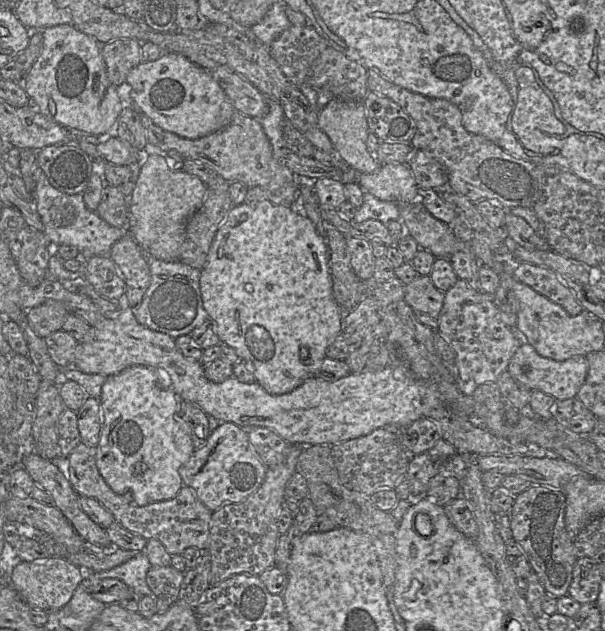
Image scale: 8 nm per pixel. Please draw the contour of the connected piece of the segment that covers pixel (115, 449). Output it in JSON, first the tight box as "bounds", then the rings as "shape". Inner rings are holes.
{"bounds":[96,366,195,506],"shape":[[[130,366],[108,376],[102,386],[103,427],[96,446],[96,465],[115,493],[131,492],[138,506],[169,500],[183,486],[180,469],[188,462],[195,447],[189,427],[181,417],[181,400],[169,373],[162,368]],[[137,463],[145,464],[143,472],[136,472]]]}

